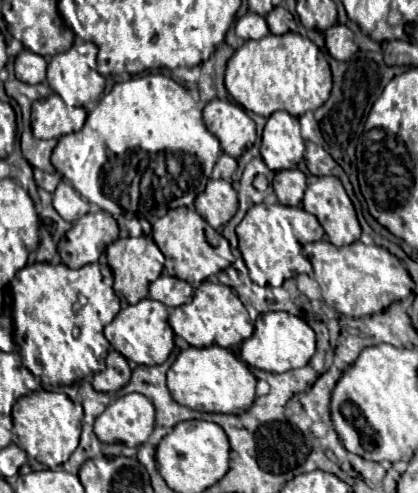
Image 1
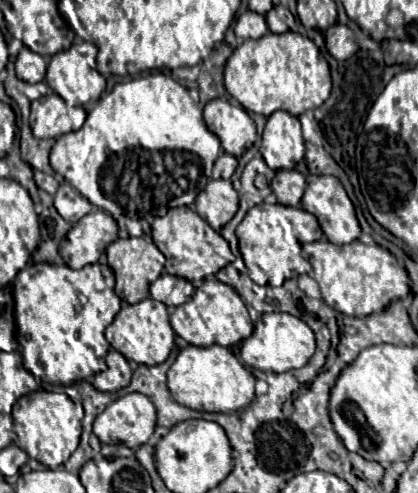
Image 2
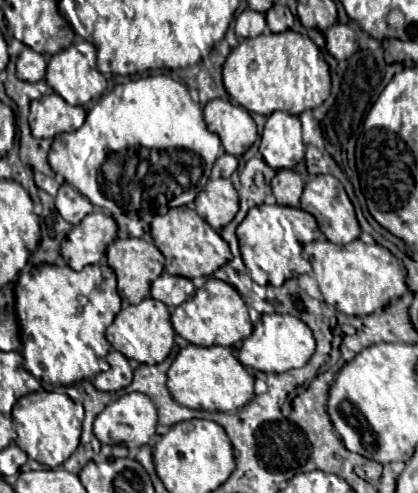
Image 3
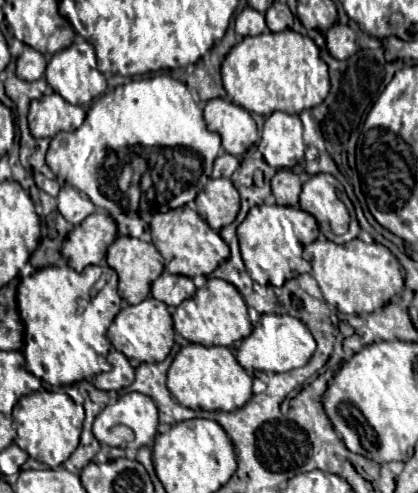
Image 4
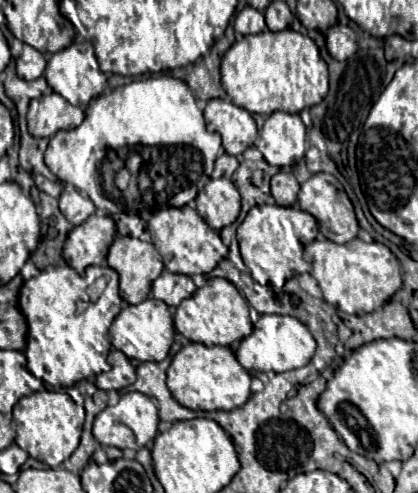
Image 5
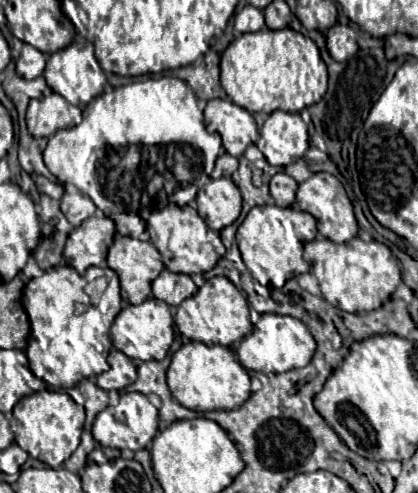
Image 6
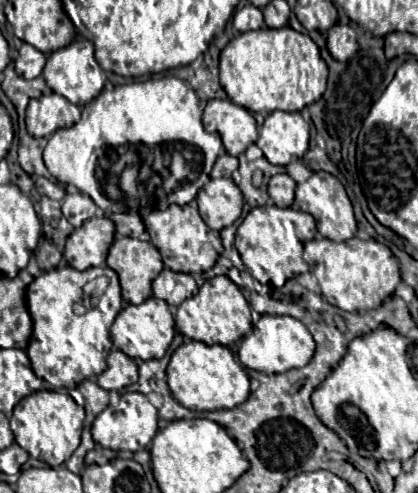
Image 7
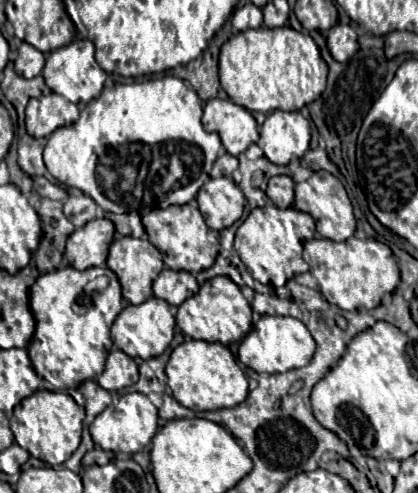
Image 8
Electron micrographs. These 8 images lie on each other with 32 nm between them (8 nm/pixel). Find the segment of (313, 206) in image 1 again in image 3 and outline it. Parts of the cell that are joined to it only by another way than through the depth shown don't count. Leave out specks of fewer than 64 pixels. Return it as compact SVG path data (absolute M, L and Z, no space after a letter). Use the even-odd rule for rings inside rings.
M318 174L306 182L302 198L300 198L300 208L310 212L318 220L322 234L334 244L348 244L360 236L360 226L354 214L354 206L350 198L346 196L344 186L330 174Z

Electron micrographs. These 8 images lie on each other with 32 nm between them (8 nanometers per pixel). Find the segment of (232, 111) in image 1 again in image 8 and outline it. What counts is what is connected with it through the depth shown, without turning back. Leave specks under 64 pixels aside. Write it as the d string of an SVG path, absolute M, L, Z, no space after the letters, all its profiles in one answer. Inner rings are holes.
M208 100L204 106L202 124L208 132L220 134L224 148L232 156L246 152L250 144L258 142L258 124L254 116L232 100Z

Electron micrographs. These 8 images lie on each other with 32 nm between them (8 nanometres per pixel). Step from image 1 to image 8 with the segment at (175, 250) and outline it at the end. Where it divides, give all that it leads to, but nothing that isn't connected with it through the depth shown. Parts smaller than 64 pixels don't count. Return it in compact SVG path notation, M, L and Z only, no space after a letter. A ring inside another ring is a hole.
M192 204L152 210L142 216L142 224L148 234L148 240L162 252L164 266L168 266L172 270L200 272L200 270L210 268L218 256L220 244L216 240L216 234L206 226L200 210Z

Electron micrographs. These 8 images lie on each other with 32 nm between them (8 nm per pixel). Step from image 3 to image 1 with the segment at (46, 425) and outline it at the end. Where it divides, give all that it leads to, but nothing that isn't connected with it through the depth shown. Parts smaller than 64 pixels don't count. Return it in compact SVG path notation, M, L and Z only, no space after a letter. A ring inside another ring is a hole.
M36 390L12 406L12 432L18 436L18 446L34 460L46 464L48 468L62 466L70 454L76 450L81 434L81 421L84 416L81 404L72 402L66 394Z

